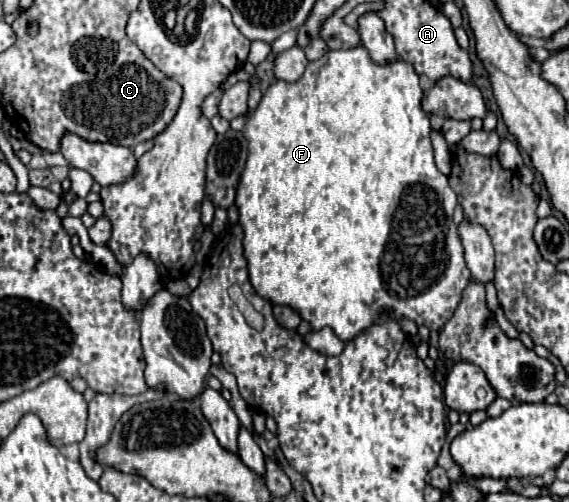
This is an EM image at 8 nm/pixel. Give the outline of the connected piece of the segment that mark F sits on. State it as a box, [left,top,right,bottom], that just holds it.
[235,45,471,341]

